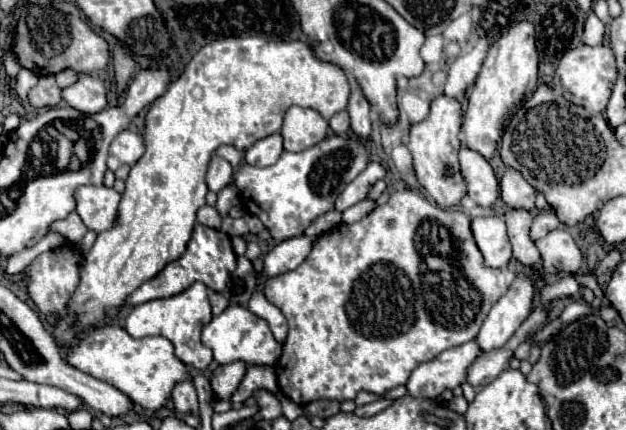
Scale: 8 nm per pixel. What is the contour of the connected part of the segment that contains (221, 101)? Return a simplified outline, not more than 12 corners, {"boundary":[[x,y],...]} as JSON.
{"boundary":[[225,37],[149,105],[63,345],[183,255],[219,145],[347,107],[303,41]]}

